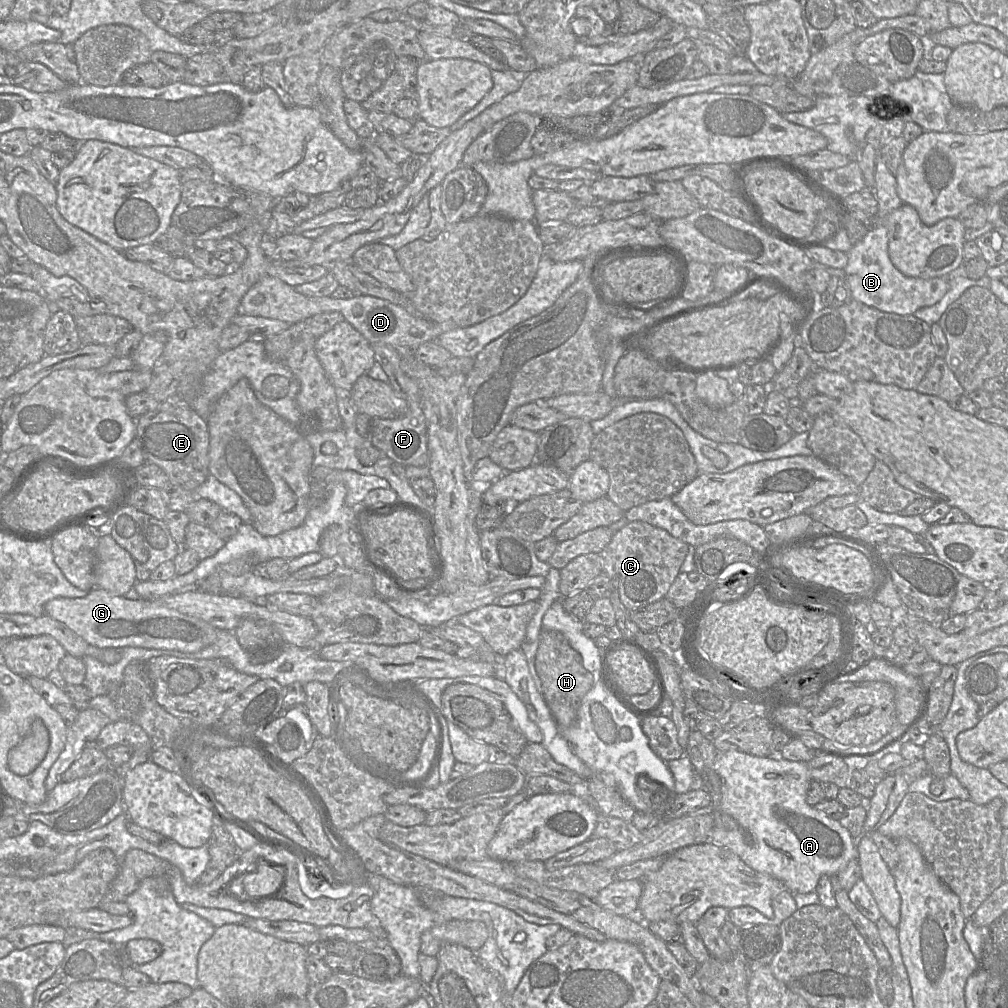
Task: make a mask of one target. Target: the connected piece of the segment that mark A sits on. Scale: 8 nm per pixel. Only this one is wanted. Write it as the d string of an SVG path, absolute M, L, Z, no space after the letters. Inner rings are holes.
M728 750L725 752L718 752L714 761L714 770L719 774L722 779L721 788L721 810L730 815L739 824L738 829L725 829L724 827L716 826L712 829L711 842L714 842L720 846L726 847L733 851L746 865L751 867L757 872L768 874L778 880L780 880L785 888L795 893L806 894L816 890L816 886L821 876L834 876L839 871L843 870L848 863L855 858L858 858L858 850L856 847L856 840L851 836L850 832L843 827L838 820L830 818L826 813L815 809L809 805L806 801L806 792L808 783L811 781L808 763L797 762L782 759L777 755L770 755L766 757L753 756L744 752L736 750ZM745 832L748 833L752 840L751 844L746 843Z

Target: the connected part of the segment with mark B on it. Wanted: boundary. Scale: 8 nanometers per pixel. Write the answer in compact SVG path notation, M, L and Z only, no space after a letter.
M870 222L865 237L847 252L848 263L843 269L852 299L882 312L899 315L914 314L916 310L939 302L949 290L948 277L922 279L902 274L888 255L888 232L884 225Z

